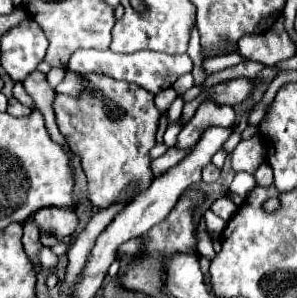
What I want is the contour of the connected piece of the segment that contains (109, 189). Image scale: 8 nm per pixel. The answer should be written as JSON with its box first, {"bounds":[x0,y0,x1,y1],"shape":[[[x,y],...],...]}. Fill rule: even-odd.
{"bounds":[54,74,160,208],"shape":[[[88,74],[88,86],[80,98],[56,94],[54,112],[66,142],[82,158],[88,194],[94,204],[100,208],[128,204],[154,180],[148,150],[154,146],[160,112],[150,92],[104,74]]]}

